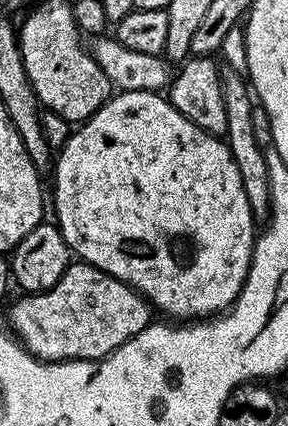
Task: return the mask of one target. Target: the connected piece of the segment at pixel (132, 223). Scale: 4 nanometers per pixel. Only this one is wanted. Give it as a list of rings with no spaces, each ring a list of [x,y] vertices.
[[[123,92],[111,95],[106,104],[100,106],[91,117],[71,131],[68,142],[57,149],[56,159],[52,164],[54,176],[54,212],[58,228],[64,234],[64,242],[68,242],[71,253],[81,263],[91,264],[108,275],[124,281],[130,287],[141,292],[155,309],[163,312],[163,317],[173,318],[178,322],[194,322],[199,318],[213,318],[229,309],[240,294],[250,269],[250,259],[254,253],[256,239],[256,218],[248,206],[248,194],[244,194],[244,186],[240,182],[240,170],[236,170],[236,162],[232,158],[230,148],[225,139],[213,132],[200,130],[180,110],[170,105],[165,95],[155,92]]]

